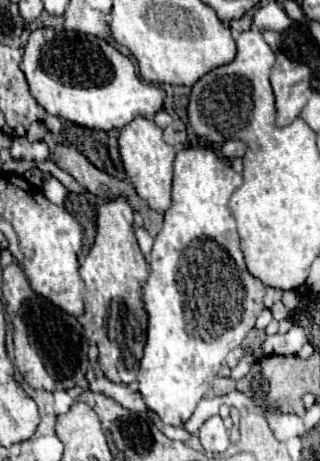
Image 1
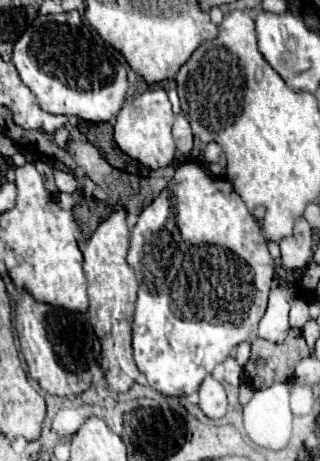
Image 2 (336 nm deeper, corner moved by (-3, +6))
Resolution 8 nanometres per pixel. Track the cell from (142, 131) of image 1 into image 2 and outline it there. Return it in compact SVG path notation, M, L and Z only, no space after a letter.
M163 88L147 90L139 94L133 102L127 102L121 112L115 118L115 142L117 146L131 156L133 160L139 160L151 170L167 168L175 158L175 140L171 136L173 126L173 110L171 102L167 98L167 92Z

